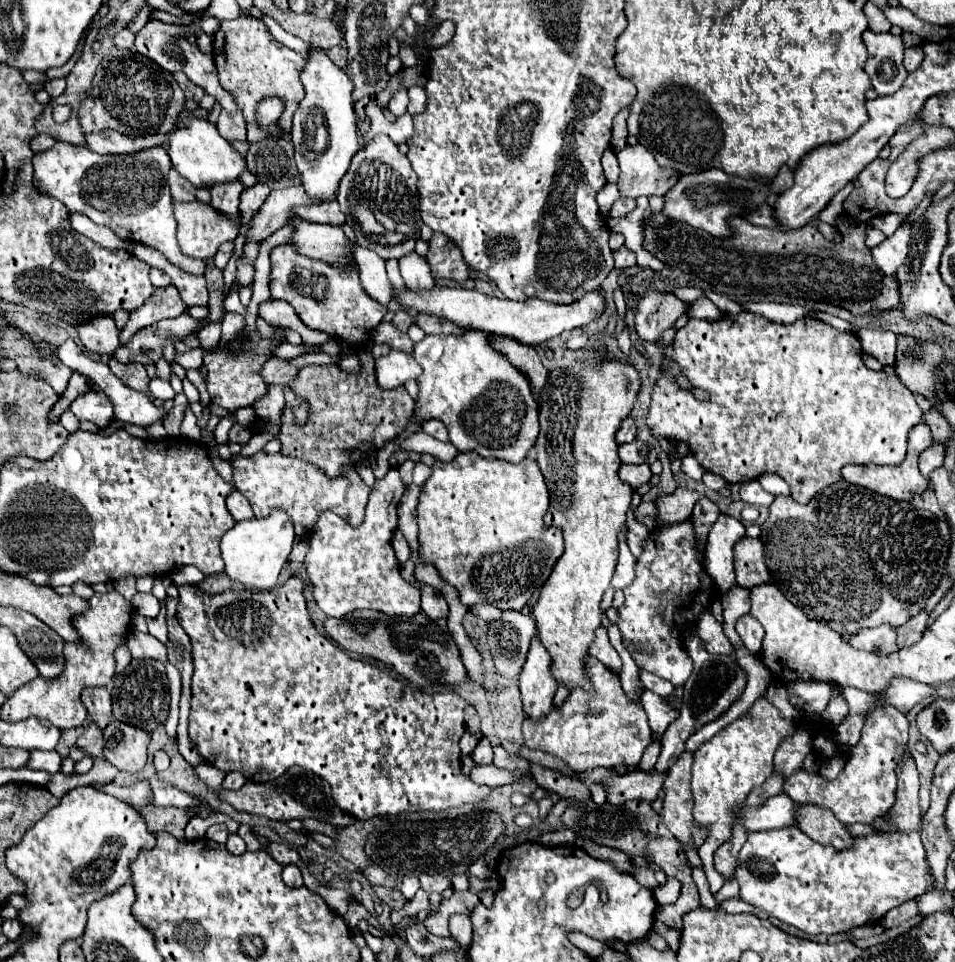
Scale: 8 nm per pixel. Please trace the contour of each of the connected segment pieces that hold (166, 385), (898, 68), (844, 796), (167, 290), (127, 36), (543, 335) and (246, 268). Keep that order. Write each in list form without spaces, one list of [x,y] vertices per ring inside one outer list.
[[[155,377],[150,381],[150,392],[152,392],[153,397],[160,398],[160,400],[174,398],[174,390],[172,390],[170,382],[160,380],[158,377]]]
[[[864,32],[864,44],[868,50],[866,72],[872,80],[876,94],[894,94],[906,80],[908,72],[902,66],[904,42],[894,34]]]
[[[876,708],[864,724],[862,738],[858,746],[850,750],[850,760],[846,768],[828,782],[818,772],[796,770],[786,782],[784,792],[794,802],[812,802],[830,808],[840,822],[871,825],[876,816],[884,816],[896,802],[896,766],[898,760],[908,752],[908,718],[894,708]]]
[[[174,284],[164,286],[164,288],[154,288],[150,300],[146,300],[140,308],[130,312],[130,320],[120,330],[120,343],[126,344],[132,338],[132,334],[136,334],[140,328],[146,328],[164,318],[176,318],[184,314],[186,308],[188,306],[180,298]]]
[[[123,29],[117,33],[114,37],[114,44],[119,48],[128,48],[132,49],[134,46],[135,35],[131,35],[129,29]]]
[[[404,286],[402,292],[392,290],[392,300],[400,304],[400,308],[412,308],[416,312],[424,312],[436,318],[446,318],[454,322],[460,328],[482,328],[484,332],[492,332],[498,336],[508,336],[520,344],[536,346],[544,344],[546,340],[560,336],[562,332],[582,328],[588,322],[596,320],[604,308],[606,308],[606,298],[602,290],[592,290],[586,296],[582,296],[578,302],[572,304],[552,304],[546,300],[530,298],[526,302],[512,302],[512,300],[500,300],[486,296],[478,290],[470,288],[446,288],[446,286],[432,286],[430,290],[410,290]]]
[[[240,254],[238,260],[236,260],[236,266],[238,266],[238,270],[236,270],[234,284],[238,288],[240,286],[252,286],[254,284],[254,264],[252,262],[246,262],[244,260],[244,254]]]

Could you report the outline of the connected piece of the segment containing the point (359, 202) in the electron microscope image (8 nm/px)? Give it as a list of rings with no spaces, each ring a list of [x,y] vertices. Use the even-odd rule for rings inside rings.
[[[376,136],[370,144],[362,146],[354,154],[346,176],[340,180],[338,202],[346,216],[346,224],[356,234],[358,246],[374,250],[384,260],[398,260],[406,252],[414,250],[422,228],[422,218],[418,212],[416,176],[410,160],[400,154],[398,146],[388,136]],[[362,210],[368,210],[374,216],[376,224],[358,224],[358,220],[362,222]]]

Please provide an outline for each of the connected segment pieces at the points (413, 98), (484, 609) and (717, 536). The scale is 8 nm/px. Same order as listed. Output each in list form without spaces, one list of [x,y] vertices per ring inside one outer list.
[[[412,86],[412,88],[408,88],[408,96],[410,96],[408,112],[410,112],[410,114],[418,114],[418,112],[422,112],[424,106],[426,106],[426,94],[424,94],[424,88],[420,88],[420,86]]]
[[[476,604],[469,607],[471,612],[479,616],[483,620],[490,622],[492,620],[500,620],[502,617],[502,610],[492,606],[492,604]]]
[[[720,514],[720,518],[714,522],[708,544],[706,544],[706,566],[720,590],[720,594],[728,592],[734,584],[734,544],[746,536],[746,526],[728,514]]]

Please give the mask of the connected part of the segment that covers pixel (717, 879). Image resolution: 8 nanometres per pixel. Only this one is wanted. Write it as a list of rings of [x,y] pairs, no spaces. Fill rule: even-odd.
[[[766,698],[756,700],[756,704],[738,720],[734,720],[730,726],[720,730],[714,738],[704,742],[694,752],[694,766],[692,766],[692,794],[694,794],[694,822],[700,826],[706,826],[710,830],[710,836],[706,842],[698,848],[706,878],[710,882],[712,892],[718,892],[724,884],[722,876],[714,870],[712,856],[716,848],[732,838],[730,828],[730,812],[734,804],[740,804],[746,800],[752,788],[762,784],[766,776],[772,774],[772,758],[774,752],[784,740],[784,736],[790,736],[794,732],[796,724],[790,720],[784,720],[776,706],[772,706]]]

